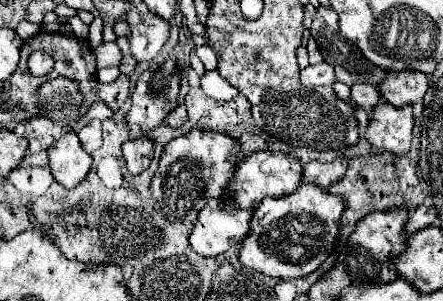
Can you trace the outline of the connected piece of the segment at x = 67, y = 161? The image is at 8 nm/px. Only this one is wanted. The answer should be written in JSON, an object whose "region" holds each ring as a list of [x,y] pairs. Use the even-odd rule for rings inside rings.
{"region":[[[67,132],[49,148],[49,166],[53,178],[71,190],[87,176],[91,156],[83,150],[77,134]]]}

